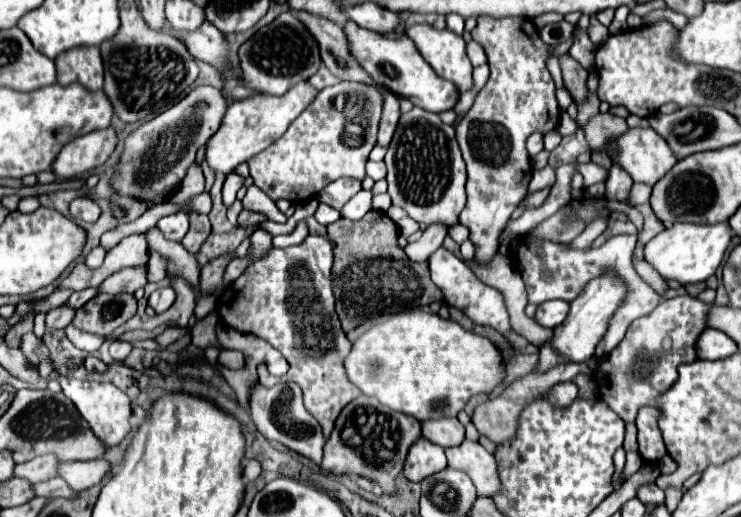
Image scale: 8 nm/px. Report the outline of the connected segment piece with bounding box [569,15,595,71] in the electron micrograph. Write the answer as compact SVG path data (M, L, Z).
M582 15L577 23L574 42L569 50L570 56L578 61L583 68L590 71L594 67L594 44L590 40L587 29L590 25L590 16Z

